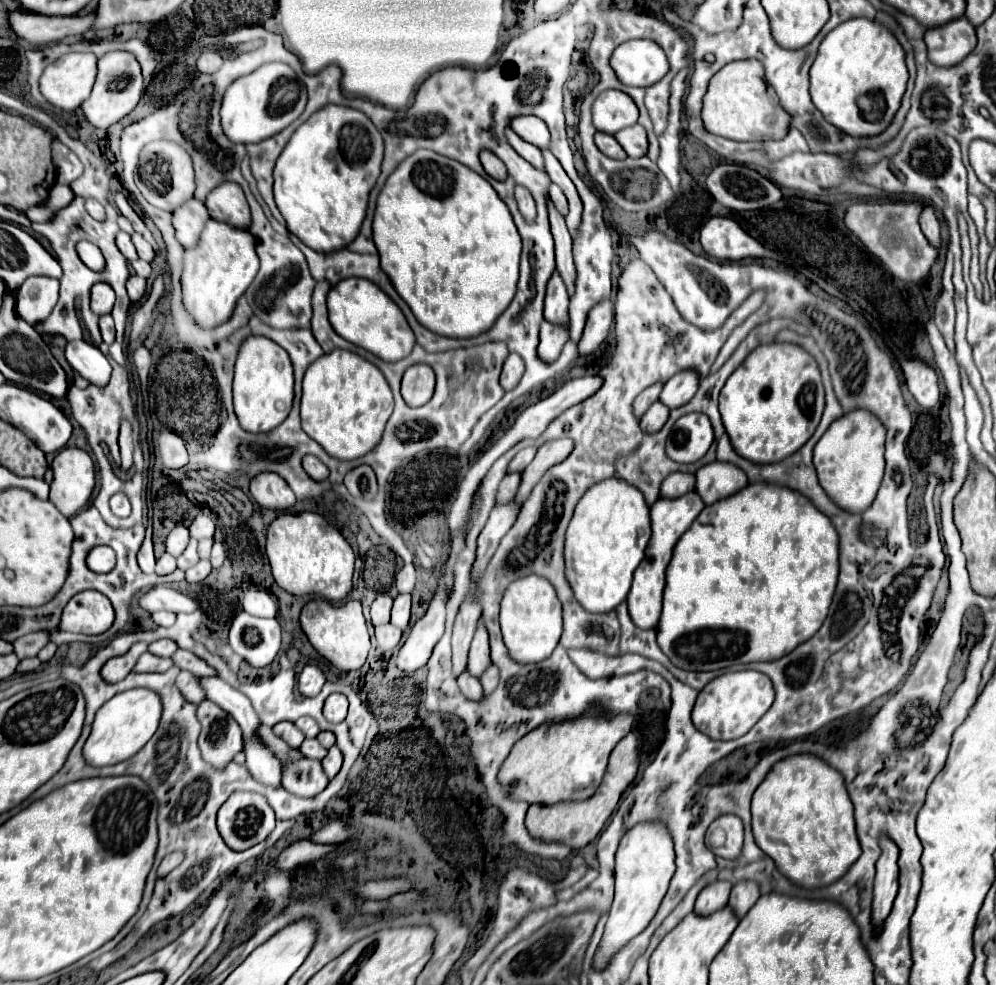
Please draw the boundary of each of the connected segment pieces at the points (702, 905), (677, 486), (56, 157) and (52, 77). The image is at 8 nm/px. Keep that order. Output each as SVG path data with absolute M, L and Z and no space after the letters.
M727 880L709 882L697 896L695 912L701 916L707 916L707 914L713 914L715 910L721 910L723 906L727 906L729 892L731 892L731 882Z
M673 472L661 484L663 498L679 498L695 488L695 474L689 472Z
M53 140L53 164L57 172L57 182L59 184L71 184L83 174L83 164L81 160L59 140Z
M71 52L61 58L57 58L53 64L49 64L41 76L41 94L57 108L61 110L75 110L75 104L81 106L83 100L89 98L93 82L97 74L97 56L95 54L83 54L83 52Z

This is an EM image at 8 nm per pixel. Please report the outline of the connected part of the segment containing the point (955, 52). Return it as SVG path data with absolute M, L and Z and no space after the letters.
M961 16L953 22L947 22L945 26L929 28L925 32L925 44L933 64L955 66L975 48L977 36L971 22Z

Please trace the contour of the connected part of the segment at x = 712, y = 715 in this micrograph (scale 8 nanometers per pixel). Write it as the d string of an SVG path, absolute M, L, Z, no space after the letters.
M755 670L743 672L727 672L711 680L697 696L697 702L691 712L691 720L699 732L713 740L733 740L737 736L747 734L755 722L771 708L775 698L775 690L771 680Z

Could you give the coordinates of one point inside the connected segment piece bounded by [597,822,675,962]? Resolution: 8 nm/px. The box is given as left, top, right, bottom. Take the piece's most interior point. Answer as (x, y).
(645, 858)

